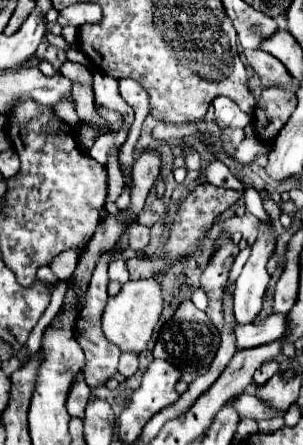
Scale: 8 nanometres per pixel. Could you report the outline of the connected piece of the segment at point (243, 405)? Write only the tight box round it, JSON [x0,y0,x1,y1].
[235,394,285,420]

